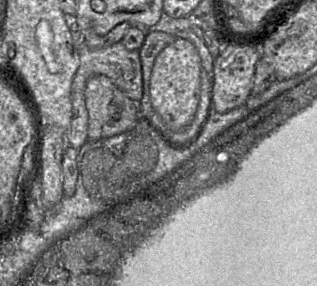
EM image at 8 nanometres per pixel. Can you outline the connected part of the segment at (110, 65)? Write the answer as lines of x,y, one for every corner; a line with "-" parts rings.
118,42
107,48
101,48
101,49
106,49
109,51
88,51
89,54
92,54
92,56
89,57
88,59
85,59
84,51
83,51
81,61
79,57
79,67
76,73
77,91
79,91
79,104
80,104
80,89
83,89
83,94
82,94
83,103
84,103
84,107
86,111
86,128
85,128
85,134
84,134
84,143
88,140
88,111
87,111
86,103
85,103
85,87
86,87
87,80
90,77
95,75
107,76
117,86
117,88
124,93
124,95
126,95
128,98
130,98
132,101
138,104
141,101
142,95
143,95
142,67
141,67
139,50
129,51
122,44
122,42

